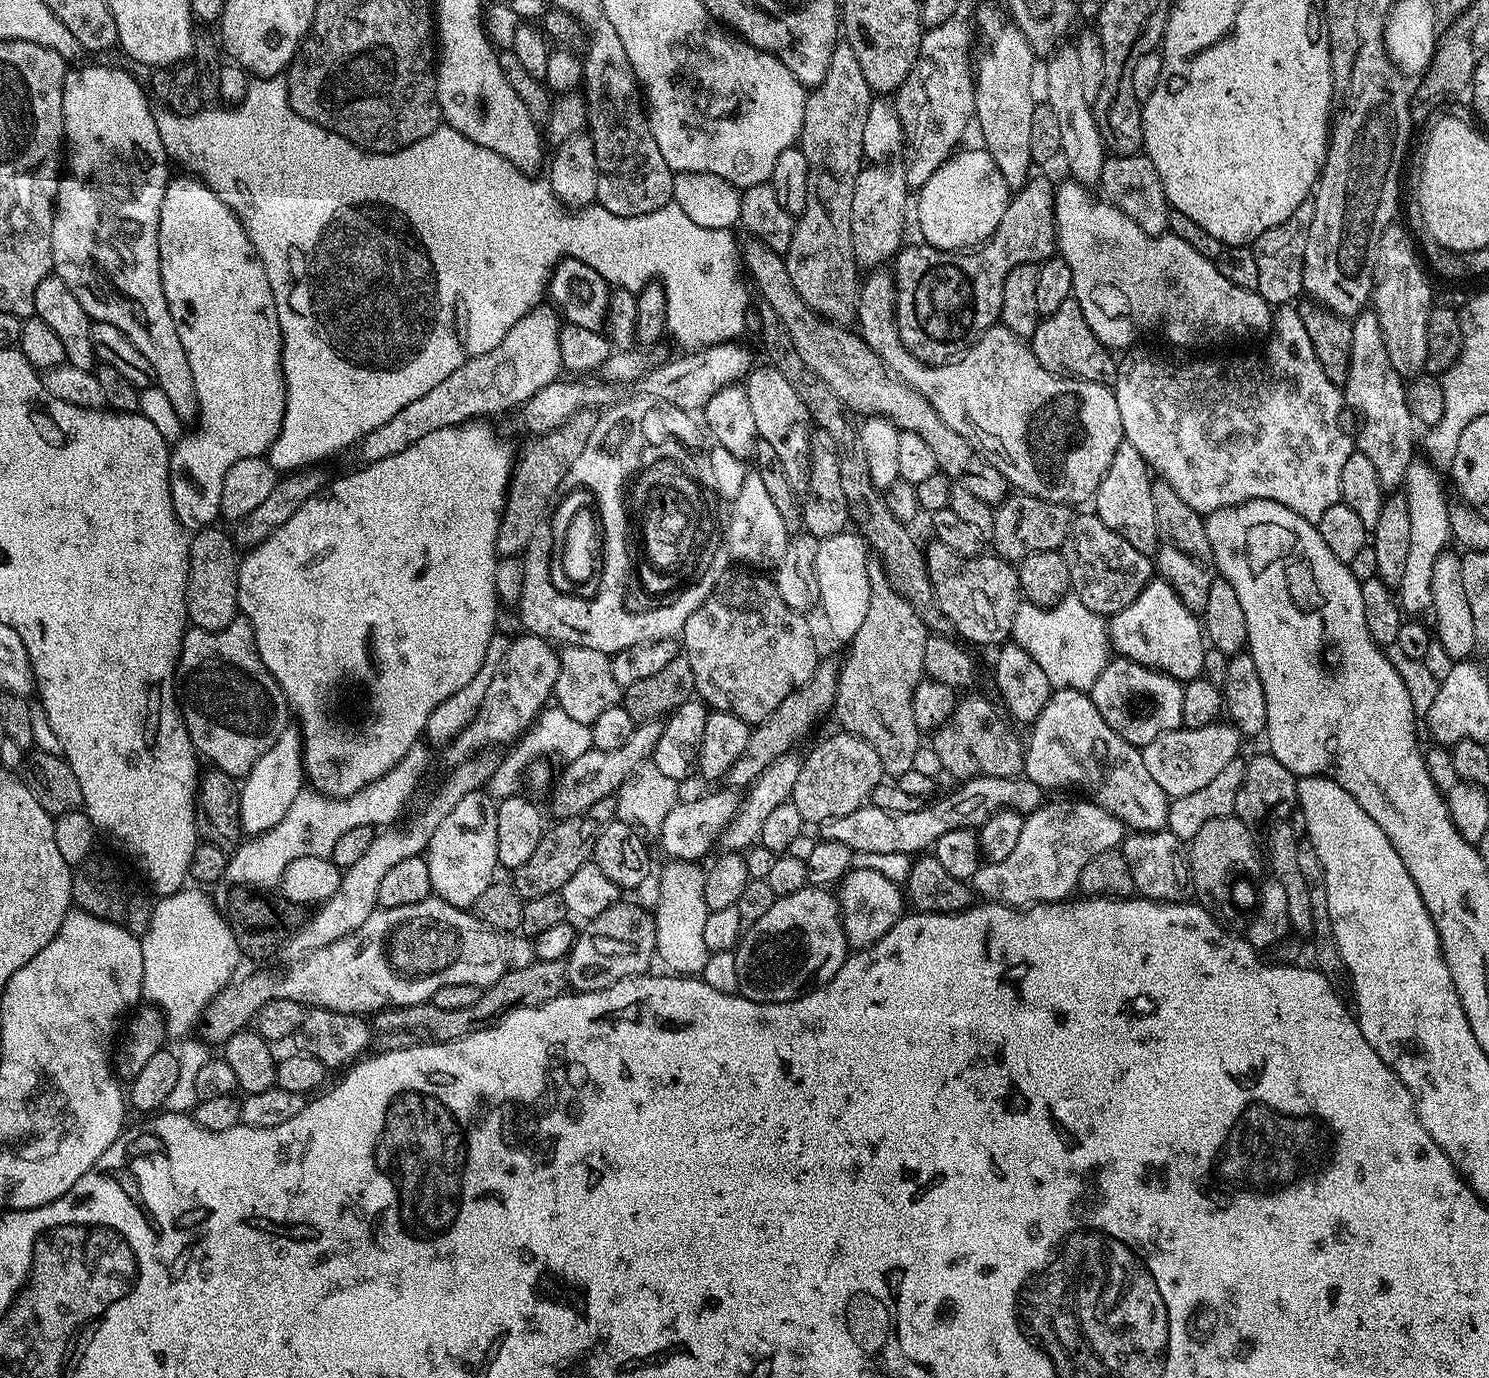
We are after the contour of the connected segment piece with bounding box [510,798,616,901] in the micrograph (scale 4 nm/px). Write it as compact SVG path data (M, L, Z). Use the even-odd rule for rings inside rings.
M609 798L602 802L594 802L588 812L581 816L566 818L553 823L545 831L543 838L534 849L534 854L522 866L518 866L511 873L510 883L516 889L517 894L526 900L542 898L542 894L554 894L570 882L570 877L578 871L578 866L589 863L592 860L592 851L598 842L602 829L616 819L615 799Z

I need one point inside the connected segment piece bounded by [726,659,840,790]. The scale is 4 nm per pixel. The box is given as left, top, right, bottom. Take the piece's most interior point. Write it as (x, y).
(773, 737)

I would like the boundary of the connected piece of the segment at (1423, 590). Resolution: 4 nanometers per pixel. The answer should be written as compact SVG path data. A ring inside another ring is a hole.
M1420 458L1413 459L1408 473L1404 475L1402 491L1406 502L1410 502L1410 551L1406 558L1406 570L1398 585L1399 606L1405 613L1427 613L1432 607L1430 578L1434 578L1434 562L1449 547L1452 531L1448 517L1449 501L1444 500L1443 482L1440 476Z

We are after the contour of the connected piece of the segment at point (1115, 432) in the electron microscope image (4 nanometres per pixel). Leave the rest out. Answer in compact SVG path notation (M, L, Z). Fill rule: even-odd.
M872 270L865 275L868 276L865 280L863 277L856 294L854 320L860 323L858 335L864 339L866 346L872 348L874 354L884 363L885 368L893 376L897 376L903 384L909 384L915 392L922 394L922 398L926 398L926 402L930 402L930 406L934 408L938 418L942 422L946 422L946 426L950 426L950 430L954 430L954 434L960 434L962 438L966 438L966 442L970 442L972 448L975 448L985 460L989 460L1002 473L1004 479L1008 481L1009 485L1017 493L1026 496L1036 496L1040 500L1047 500L1050 504L1063 504L1065 506L1077 506L1076 504L1082 503L1083 500L1091 501L1096 495L1106 470L1110 470L1110 462L1114 462L1114 450L1118 450L1118 446L1125 443L1124 431L1122 430L1122 414L1118 414L1118 402L1116 401L1115 391L1106 384L1075 380L1069 376L1055 376L1050 370L1046 370L1040 365L1038 358L1034 358L1031 347L1021 337L1014 335L1010 330L1006 330L1003 324L999 322L993 324L991 328L987 328L963 356L947 364L922 363L918 358L914 358L914 354L910 354L906 350L906 346L898 334L898 326L896 325L896 282L891 271L884 271L888 270Z

